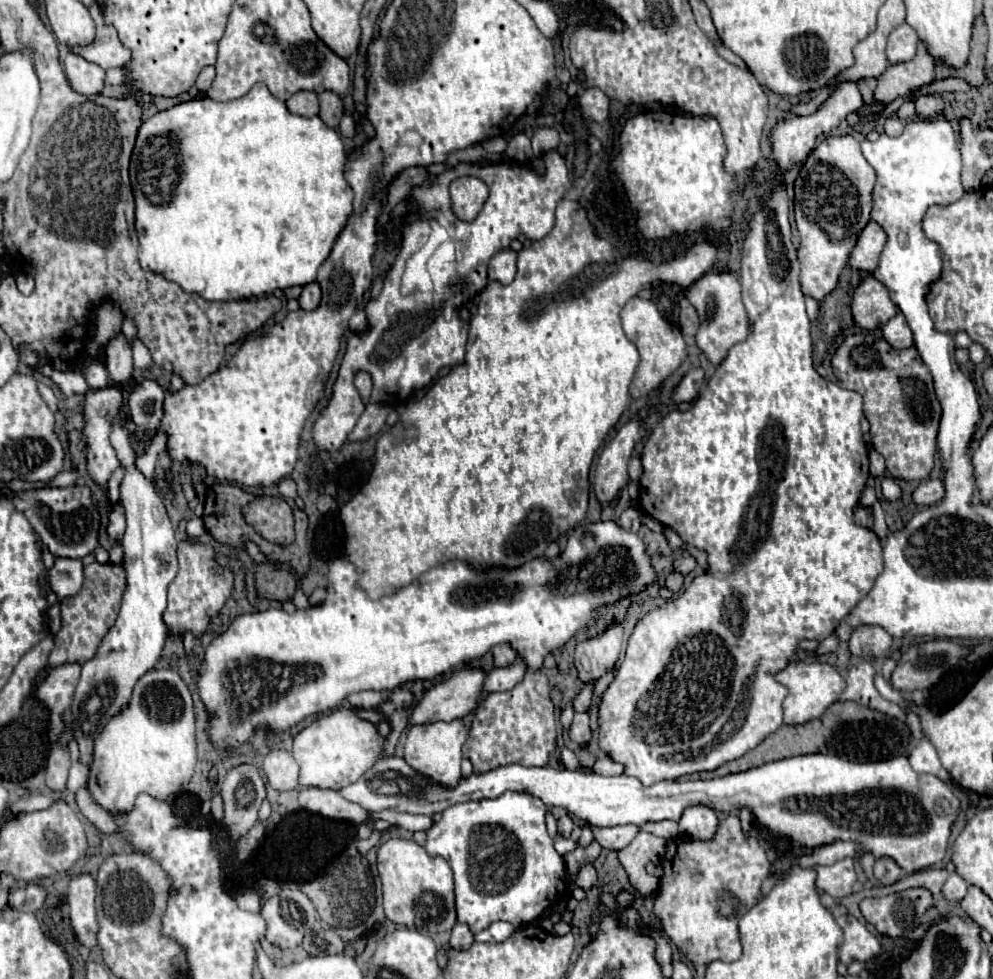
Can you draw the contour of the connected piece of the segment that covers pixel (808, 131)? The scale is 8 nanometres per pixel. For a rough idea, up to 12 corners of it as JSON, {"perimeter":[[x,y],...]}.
{"perimeter":[[840,81],[806,117],[780,121],[772,157],[782,171],[806,161],[816,137],[864,105],[858,83]]}

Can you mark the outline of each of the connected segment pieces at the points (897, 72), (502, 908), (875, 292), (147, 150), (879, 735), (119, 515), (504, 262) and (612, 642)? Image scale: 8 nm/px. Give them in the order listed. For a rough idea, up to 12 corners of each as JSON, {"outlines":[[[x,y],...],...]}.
{"outlines":[[[920,43],[912,61],[878,77],[874,97],[890,103],[934,79],[934,59]],[[526,793],[458,803],[426,833],[458,921],[520,927],[568,889]],[[866,277],[852,297],[862,329],[876,329],[898,313],[888,289]],[[256,83],[142,123],[140,265],[208,301],[316,281],[336,129]],[[854,701],[818,721],[782,725],[734,763],[698,779],[828,753],[848,761],[906,757],[910,727]],[[122,503],[110,505],[108,539],[118,543],[126,529]],[[498,251],[488,265],[488,279],[512,283],[516,253]],[[622,625],[578,643],[578,679],[592,685],[614,669],[622,645]]]}

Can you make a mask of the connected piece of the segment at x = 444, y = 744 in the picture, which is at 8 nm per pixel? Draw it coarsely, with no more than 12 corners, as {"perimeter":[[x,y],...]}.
{"perimeter":[[414,725],[404,761],[446,789],[460,781],[468,727]]}

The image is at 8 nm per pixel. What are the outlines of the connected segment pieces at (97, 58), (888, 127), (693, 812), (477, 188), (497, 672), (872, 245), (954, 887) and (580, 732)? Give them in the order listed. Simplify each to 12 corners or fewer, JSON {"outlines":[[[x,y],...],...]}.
{"outlines":[[[88,7],[96,21],[96,39],[70,51],[90,63],[122,67],[130,51],[114,27],[104,23],[100,7]],[[888,117],[884,133],[894,137],[900,135],[904,123],[898,117]],[[690,807],[680,819],[682,835],[710,841],[718,815],[710,807]],[[478,177],[450,184],[456,217],[474,221],[488,199]],[[520,657],[514,665],[492,669],[484,691],[508,691],[522,681],[528,667]],[[870,221],[850,253],[850,267],[872,273],[888,235]],[[952,873],[942,889],[948,901],[962,901],[968,883]],[[576,713],[568,735],[580,745],[590,743],[588,713]]]}

